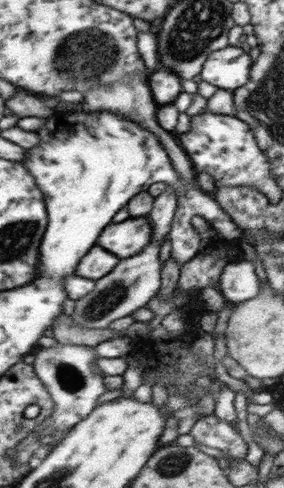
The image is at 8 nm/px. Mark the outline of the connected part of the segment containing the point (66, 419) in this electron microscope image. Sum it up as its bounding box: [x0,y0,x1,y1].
[31,344,108,443]

